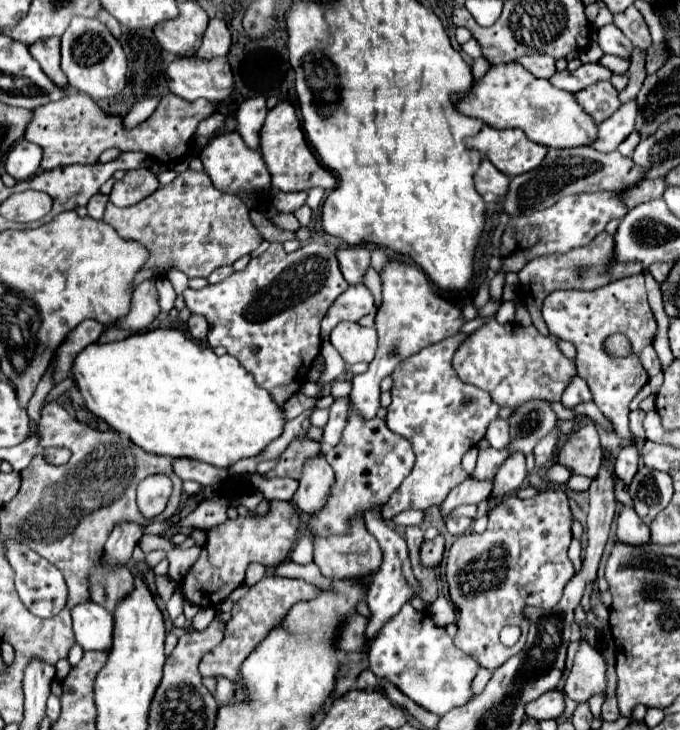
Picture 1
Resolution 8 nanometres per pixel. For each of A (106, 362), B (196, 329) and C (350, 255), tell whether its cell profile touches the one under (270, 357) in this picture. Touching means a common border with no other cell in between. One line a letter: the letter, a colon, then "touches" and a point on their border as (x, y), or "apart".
A: touches (254, 378)
B: touches (206, 321)
C: touches (341, 269)

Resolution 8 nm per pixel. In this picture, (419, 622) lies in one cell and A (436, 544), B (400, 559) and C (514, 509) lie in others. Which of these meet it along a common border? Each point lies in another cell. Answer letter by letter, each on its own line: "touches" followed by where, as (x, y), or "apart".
A: apart
B: touches (388, 620)
C: touches (466, 653)

